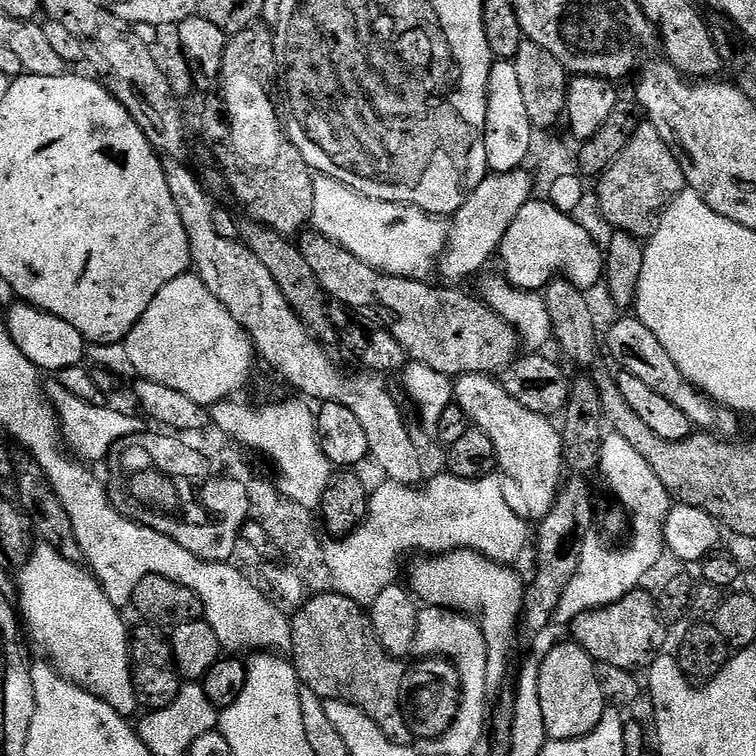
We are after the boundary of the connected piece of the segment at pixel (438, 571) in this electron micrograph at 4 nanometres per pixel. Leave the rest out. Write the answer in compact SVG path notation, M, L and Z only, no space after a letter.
M469 548L441 552L420 558L406 581L407 587L421 605L430 608L449 608L452 612L478 618L484 641L488 644L486 674L489 685L496 686L508 672L508 659L516 644L516 628L521 627L526 580L515 572L515 567L501 566L484 559Z

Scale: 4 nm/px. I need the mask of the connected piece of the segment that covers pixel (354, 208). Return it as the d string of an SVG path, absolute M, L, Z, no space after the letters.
M316 174L312 181L314 210L311 227L315 231L380 272L404 276L408 280L429 279L428 275L434 272L440 255L448 246L450 224L447 219L432 216L409 204L382 202L364 196L329 176Z

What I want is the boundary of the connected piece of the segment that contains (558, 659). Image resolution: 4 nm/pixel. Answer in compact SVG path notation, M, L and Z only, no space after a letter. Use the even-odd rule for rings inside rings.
M574 642L556 644L544 656L544 661L539 661L538 671L538 702L542 706L542 722L544 735L548 740L578 740L590 734L602 722L606 711L606 701L600 685L600 674L595 660Z

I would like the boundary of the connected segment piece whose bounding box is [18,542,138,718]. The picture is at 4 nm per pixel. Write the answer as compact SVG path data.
M40 542L33 547L31 558L19 569L18 596L19 592L18 608L22 613L23 623L32 627L32 636L36 639L37 646L49 656L45 657L52 667L79 688L105 700L114 710L118 710L120 716L132 718L132 715L138 712L138 705L132 681L130 628L124 625L124 620L120 617L123 616L121 609L114 607L110 598L106 598L102 586L91 571L62 558L62 554L48 543Z

